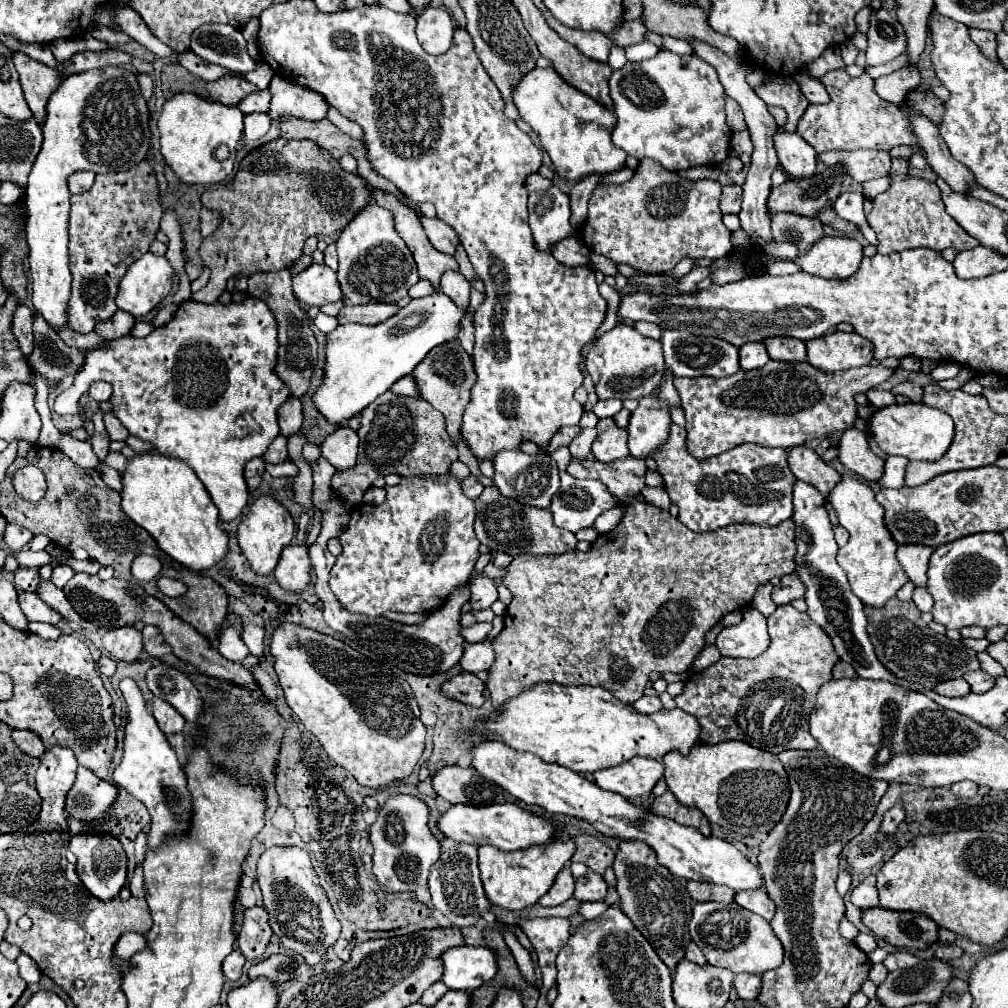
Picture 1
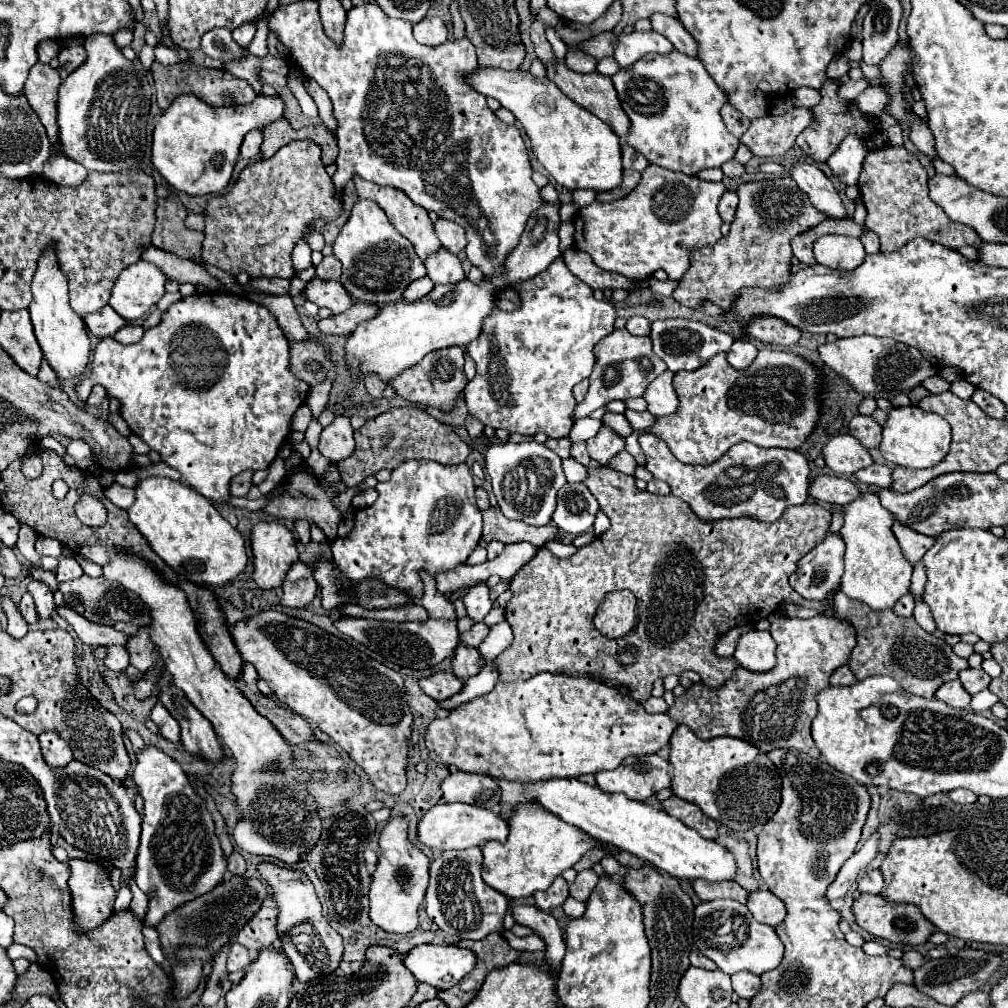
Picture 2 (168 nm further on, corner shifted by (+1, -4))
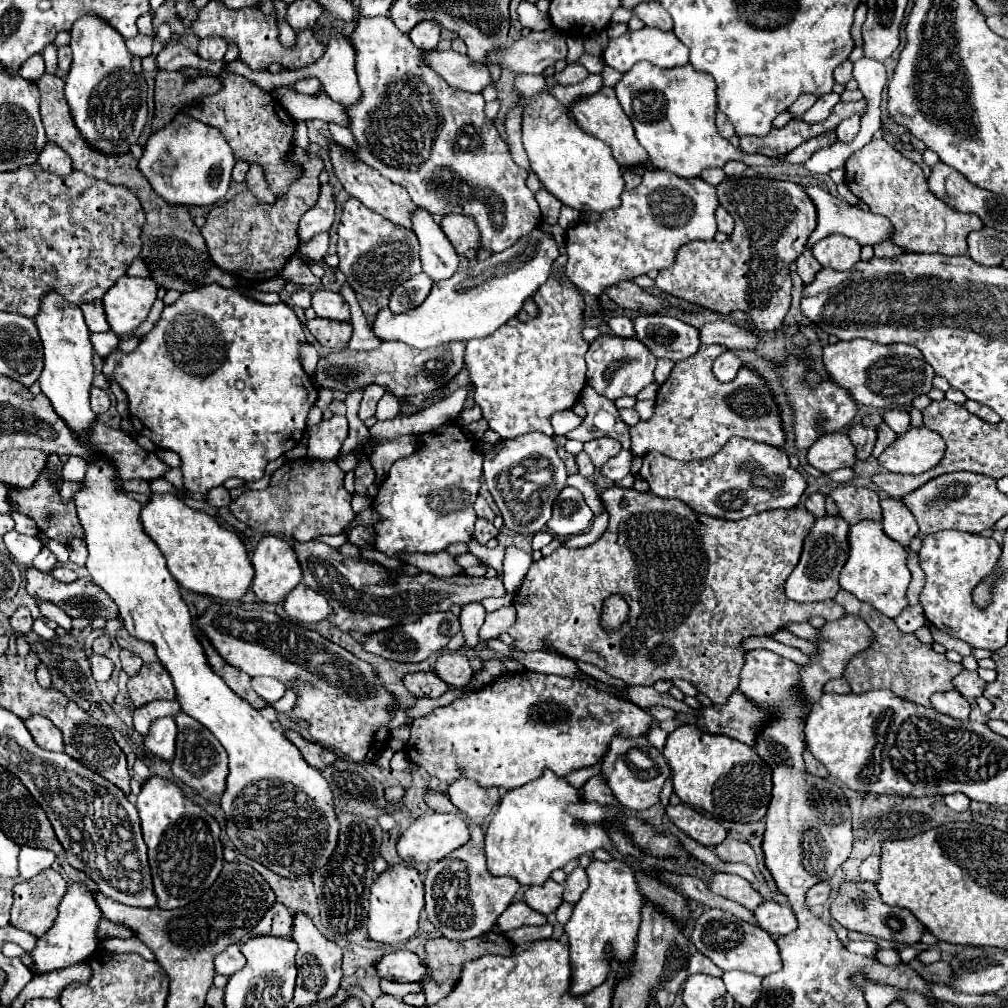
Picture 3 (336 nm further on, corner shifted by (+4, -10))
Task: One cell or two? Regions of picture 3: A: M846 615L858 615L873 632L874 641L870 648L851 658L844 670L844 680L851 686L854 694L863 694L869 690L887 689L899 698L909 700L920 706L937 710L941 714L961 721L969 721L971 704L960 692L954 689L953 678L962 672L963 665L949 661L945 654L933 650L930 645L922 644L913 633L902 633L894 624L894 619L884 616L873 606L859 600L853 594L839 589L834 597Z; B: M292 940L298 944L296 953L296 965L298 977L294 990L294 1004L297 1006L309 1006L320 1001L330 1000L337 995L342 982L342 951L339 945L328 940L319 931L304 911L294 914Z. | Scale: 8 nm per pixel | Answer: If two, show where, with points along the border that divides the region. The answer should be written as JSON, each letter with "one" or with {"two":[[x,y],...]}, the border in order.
{"A":{"two":[[953,689],[937,691],[929,699],[930,706]]},"B":"one"}

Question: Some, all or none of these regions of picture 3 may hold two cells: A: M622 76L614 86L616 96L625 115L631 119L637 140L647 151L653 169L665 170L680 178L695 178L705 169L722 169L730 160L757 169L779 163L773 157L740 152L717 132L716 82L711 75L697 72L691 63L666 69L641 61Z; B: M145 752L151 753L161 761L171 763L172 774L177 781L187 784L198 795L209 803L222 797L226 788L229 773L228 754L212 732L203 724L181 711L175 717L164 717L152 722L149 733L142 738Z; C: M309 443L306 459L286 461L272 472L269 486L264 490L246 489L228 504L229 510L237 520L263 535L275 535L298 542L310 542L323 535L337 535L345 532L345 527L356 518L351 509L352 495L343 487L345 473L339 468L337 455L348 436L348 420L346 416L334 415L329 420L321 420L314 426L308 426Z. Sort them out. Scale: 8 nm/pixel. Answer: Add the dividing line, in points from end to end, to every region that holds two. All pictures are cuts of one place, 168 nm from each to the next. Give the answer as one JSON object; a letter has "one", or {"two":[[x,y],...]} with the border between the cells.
{"A":"one","B":{"two":[[174,717],[177,729],[175,753],[169,761]]},"C":{"two":[[308,457],[322,459],[336,460]]}}

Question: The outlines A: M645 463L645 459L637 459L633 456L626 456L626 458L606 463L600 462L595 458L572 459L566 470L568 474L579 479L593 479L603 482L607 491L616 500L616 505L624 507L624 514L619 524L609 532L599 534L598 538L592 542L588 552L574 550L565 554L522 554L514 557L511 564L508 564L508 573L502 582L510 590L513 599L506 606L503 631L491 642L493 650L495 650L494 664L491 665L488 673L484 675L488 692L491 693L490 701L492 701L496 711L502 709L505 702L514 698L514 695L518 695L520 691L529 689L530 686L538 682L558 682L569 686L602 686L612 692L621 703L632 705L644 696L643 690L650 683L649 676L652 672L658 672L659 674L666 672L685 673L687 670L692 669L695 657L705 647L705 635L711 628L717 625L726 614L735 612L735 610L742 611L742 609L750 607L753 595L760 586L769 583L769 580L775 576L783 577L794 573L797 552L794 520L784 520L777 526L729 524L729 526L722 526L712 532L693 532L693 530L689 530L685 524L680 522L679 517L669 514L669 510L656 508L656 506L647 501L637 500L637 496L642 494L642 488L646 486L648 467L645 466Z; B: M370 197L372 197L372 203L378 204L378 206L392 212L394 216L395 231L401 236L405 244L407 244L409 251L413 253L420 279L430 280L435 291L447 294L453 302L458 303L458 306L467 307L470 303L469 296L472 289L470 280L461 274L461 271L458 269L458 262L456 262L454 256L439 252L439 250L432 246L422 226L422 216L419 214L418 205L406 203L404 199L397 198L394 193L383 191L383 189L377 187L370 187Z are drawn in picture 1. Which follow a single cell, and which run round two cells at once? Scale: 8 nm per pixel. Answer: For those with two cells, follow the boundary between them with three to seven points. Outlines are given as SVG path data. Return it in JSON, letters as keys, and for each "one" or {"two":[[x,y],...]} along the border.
{"A":"one","B":{"two":[[457,269],[447,269],[440,276],[440,290]]}}

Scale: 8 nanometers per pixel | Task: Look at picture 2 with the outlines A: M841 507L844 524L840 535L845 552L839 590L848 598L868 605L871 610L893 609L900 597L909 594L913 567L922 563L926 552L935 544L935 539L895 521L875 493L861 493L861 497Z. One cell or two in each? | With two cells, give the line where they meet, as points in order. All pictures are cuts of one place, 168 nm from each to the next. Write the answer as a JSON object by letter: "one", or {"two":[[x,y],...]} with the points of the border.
{"A":{"two":[[894,520],[891,531],[899,545],[902,556],[913,566]]}}

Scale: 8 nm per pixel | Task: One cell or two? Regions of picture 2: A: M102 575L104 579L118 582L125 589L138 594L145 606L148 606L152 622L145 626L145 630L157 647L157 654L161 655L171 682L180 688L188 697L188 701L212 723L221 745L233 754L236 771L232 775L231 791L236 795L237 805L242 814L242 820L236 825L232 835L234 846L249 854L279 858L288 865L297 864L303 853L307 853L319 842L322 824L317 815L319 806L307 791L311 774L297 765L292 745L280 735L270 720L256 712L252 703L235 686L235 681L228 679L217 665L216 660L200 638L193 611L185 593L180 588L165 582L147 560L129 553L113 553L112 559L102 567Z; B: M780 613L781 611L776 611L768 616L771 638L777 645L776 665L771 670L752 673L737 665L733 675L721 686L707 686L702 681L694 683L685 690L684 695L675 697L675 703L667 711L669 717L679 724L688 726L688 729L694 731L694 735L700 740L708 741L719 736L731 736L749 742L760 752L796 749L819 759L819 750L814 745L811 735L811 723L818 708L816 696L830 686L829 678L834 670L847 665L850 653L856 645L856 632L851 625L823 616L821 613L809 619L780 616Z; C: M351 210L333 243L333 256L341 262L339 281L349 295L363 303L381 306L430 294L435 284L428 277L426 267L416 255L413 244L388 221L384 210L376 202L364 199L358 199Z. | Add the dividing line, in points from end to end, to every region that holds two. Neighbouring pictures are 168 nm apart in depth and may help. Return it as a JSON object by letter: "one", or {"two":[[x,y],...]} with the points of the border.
{"A":"one","B":"one","C":{"two":[[427,275],[414,279],[405,288],[402,295],[403,298]]}}

